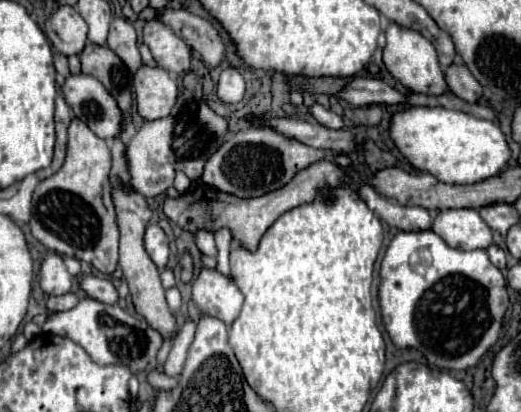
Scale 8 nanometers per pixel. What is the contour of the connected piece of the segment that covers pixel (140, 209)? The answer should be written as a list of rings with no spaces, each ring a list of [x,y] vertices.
[[[120,186],[114,188],[112,192],[114,206],[116,206],[116,216],[118,216],[118,226],[120,226],[120,268],[124,270],[124,278],[130,286],[130,296],[136,306],[136,312],[156,330],[162,334],[162,338],[176,338],[178,334],[178,322],[176,316],[170,312],[168,302],[164,298],[164,288],[160,284],[160,274],[156,264],[150,260],[150,256],[144,250],[142,238],[144,238],[144,228],[148,220],[152,218],[152,210],[144,196],[136,192],[124,192]]]

